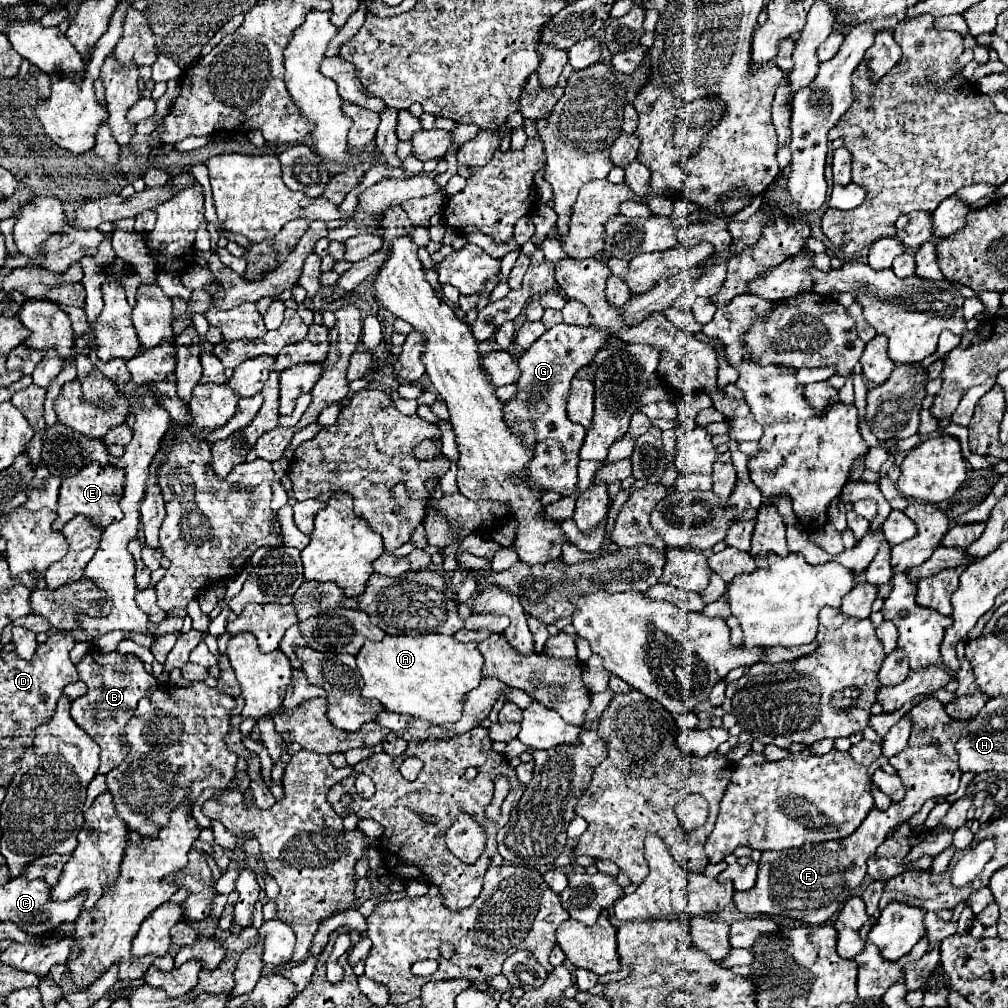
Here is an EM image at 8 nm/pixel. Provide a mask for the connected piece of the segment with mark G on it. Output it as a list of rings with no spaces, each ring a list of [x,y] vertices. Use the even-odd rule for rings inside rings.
[[[555,324],[519,358],[521,376],[515,382],[519,394],[503,404],[503,416],[511,430],[523,434],[523,440],[529,440],[527,446],[535,450],[535,458],[527,462],[527,478],[531,478],[539,490],[553,490],[561,496],[569,496],[577,486],[577,464],[585,428],[567,418],[567,394],[571,378],[593,360],[609,336],[611,332],[593,326]]]

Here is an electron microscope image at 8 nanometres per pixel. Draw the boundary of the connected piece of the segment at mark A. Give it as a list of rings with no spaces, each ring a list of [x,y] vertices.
[[[385,636],[381,642],[367,640],[363,644],[357,654],[357,666],[363,676],[363,698],[375,698],[391,712],[441,724],[441,710],[457,708],[457,692],[469,692],[479,686],[483,656],[475,642],[463,644],[451,636]]]

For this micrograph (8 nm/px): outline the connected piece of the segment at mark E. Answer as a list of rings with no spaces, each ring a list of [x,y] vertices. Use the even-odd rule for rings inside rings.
[[[97,462],[85,466],[77,476],[63,480],[61,490],[59,490],[59,508],[57,508],[57,518],[53,522],[55,532],[59,532],[67,520],[71,520],[73,516],[87,516],[89,522],[93,526],[105,528],[111,522],[123,518],[123,512],[119,508],[119,500],[123,494],[123,470],[107,464],[107,466],[99,466]]]

